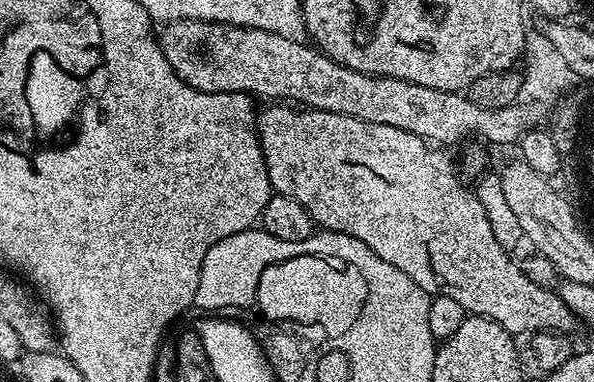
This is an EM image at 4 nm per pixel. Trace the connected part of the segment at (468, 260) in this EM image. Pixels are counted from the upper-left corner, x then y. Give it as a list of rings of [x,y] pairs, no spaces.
[[[289,103],[270,105],[273,106],[266,113],[262,112],[259,117],[261,150],[267,167],[270,190],[279,195],[287,195],[287,199],[295,199],[295,203],[303,203],[303,207],[311,215],[314,226],[330,233],[342,233],[351,235],[351,239],[359,239],[359,243],[367,246],[371,251],[375,251],[375,255],[379,255],[379,259],[387,259],[387,263],[391,263],[391,267],[399,267],[399,271],[403,271],[403,275],[415,279],[415,283],[419,283],[419,287],[423,287],[425,293],[455,299],[455,303],[459,303],[459,307],[463,307],[466,314],[491,319],[495,323],[499,323],[499,327],[503,327],[508,333],[514,335],[548,332],[572,334],[575,318],[567,303],[561,298],[560,292],[547,287],[539,287],[539,283],[531,283],[531,279],[527,279],[527,275],[523,275],[520,264],[509,258],[511,257],[510,250],[504,249],[496,242],[495,233],[491,231],[491,223],[488,222],[482,203],[477,198],[476,192],[464,185],[464,183],[466,184],[464,180],[457,181],[458,174],[455,172],[454,162],[452,165],[448,155],[445,154],[448,152],[434,147],[419,135],[411,135],[411,131],[399,131],[399,127],[387,127],[383,123],[367,123],[347,115],[335,115],[331,111],[319,111],[304,107],[296,109]]]

